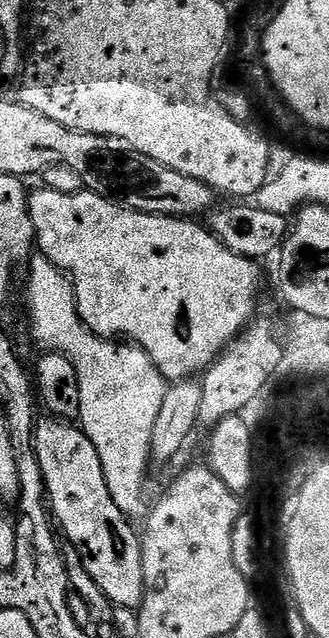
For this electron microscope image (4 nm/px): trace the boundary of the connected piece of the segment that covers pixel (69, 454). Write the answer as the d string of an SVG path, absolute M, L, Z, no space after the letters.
M44 416L37 421L34 448L42 468L46 502L59 533L78 552L82 568L90 572L90 580L102 588L113 607L136 610L144 598L141 535L137 527L135 530L128 523L129 515L114 504L114 496L106 488L106 472L102 472L98 448L90 444L79 425L55 416Z

